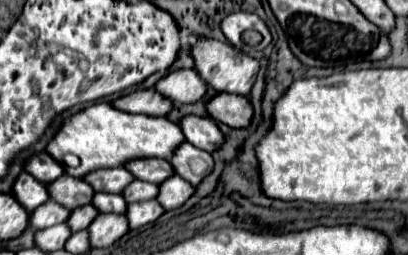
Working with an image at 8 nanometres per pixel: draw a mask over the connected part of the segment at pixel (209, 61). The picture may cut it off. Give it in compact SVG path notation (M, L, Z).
M201 37L191 45L193 57L195 57L195 67L197 71L203 75L203 79L207 81L207 85L219 93L237 93L237 95L249 95L255 81L257 81L257 73L261 69L259 59L249 57L241 51L237 51L235 47L215 41L215 39L207 39Z

